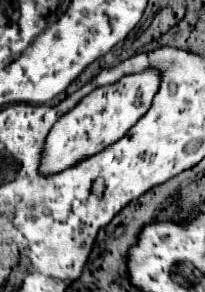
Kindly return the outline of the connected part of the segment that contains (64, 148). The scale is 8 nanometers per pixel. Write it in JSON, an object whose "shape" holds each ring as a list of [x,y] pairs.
{"shape":[[[144,71],[144,73],[122,77],[118,83],[94,89],[90,95],[86,95],[70,113],[60,117],[60,121],[52,127],[44,147],[42,173],[62,171],[74,165],[76,161],[90,157],[102,151],[104,147],[116,143],[120,137],[124,137],[126,131],[150,109],[158,85],[160,85],[160,73]]]}

